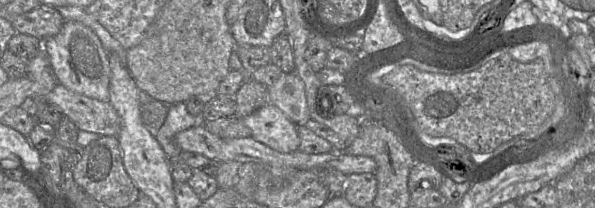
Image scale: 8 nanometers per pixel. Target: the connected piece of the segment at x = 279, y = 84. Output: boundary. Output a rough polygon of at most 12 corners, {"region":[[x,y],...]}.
{"region":[[283,73],[267,88],[268,102],[293,123],[310,119],[305,84]]}

